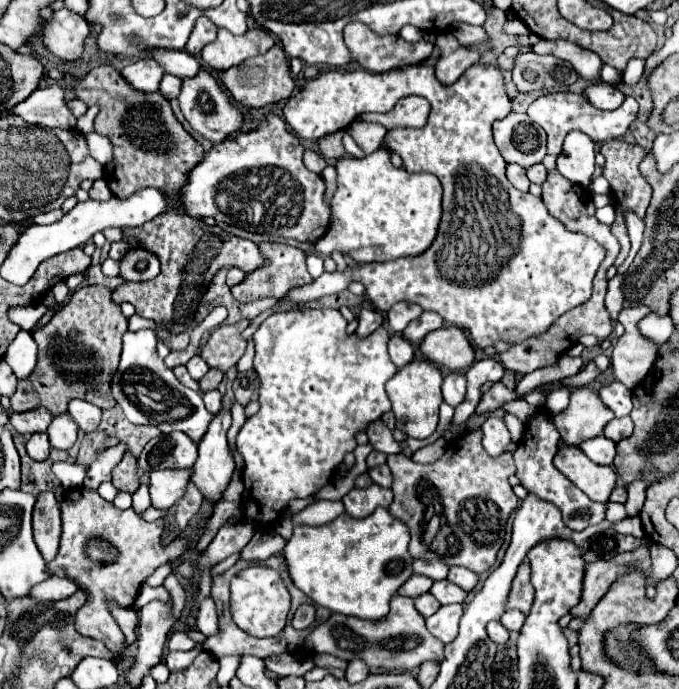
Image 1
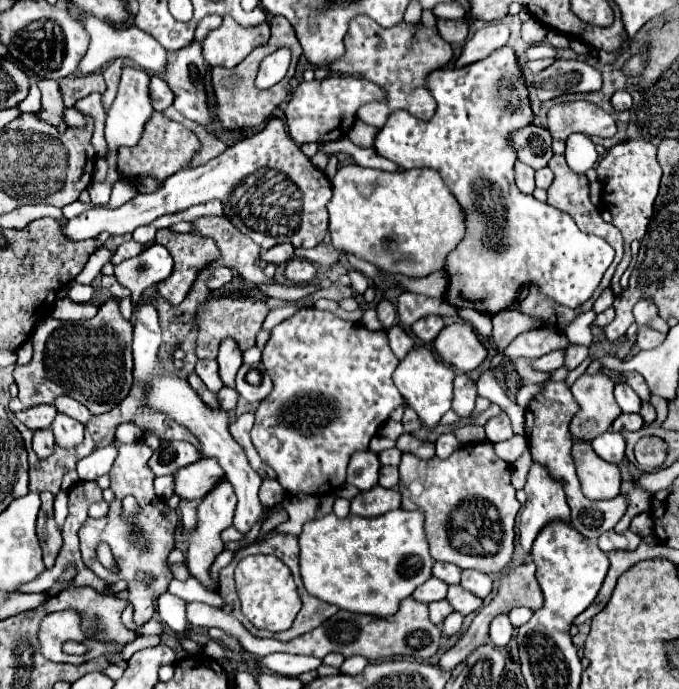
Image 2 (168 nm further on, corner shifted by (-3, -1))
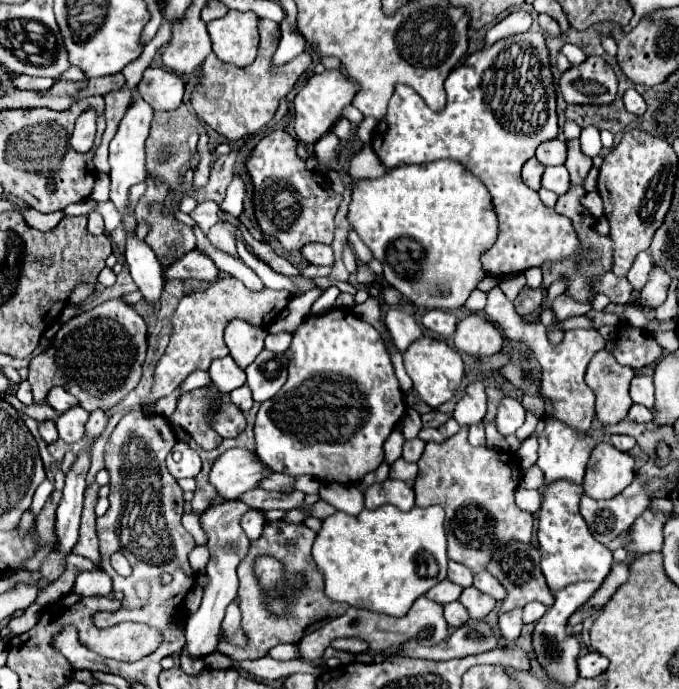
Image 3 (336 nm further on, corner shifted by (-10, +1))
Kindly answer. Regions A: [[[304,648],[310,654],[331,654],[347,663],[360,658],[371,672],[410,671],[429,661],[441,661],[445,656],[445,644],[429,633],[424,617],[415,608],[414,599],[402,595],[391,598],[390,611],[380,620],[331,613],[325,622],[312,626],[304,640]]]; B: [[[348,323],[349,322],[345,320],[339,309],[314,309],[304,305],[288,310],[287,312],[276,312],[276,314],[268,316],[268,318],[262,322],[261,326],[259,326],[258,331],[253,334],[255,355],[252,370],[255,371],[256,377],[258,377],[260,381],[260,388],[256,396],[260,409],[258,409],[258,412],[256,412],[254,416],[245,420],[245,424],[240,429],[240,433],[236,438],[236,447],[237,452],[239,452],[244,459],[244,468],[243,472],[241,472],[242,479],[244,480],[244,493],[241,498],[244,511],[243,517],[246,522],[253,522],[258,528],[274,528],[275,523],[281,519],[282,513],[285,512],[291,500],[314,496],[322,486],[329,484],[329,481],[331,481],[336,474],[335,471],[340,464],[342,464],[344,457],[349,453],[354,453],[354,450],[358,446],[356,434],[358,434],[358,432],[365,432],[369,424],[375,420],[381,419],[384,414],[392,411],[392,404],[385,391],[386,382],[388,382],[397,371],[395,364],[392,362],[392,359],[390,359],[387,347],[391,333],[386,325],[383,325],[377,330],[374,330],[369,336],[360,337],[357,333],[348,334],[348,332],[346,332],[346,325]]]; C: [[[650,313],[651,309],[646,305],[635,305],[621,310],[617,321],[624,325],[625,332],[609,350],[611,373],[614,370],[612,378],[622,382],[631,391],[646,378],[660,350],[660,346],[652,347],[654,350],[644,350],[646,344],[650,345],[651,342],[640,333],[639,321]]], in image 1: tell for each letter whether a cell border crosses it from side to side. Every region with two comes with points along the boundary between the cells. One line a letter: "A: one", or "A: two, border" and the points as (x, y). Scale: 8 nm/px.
A: one
B: one
C: one

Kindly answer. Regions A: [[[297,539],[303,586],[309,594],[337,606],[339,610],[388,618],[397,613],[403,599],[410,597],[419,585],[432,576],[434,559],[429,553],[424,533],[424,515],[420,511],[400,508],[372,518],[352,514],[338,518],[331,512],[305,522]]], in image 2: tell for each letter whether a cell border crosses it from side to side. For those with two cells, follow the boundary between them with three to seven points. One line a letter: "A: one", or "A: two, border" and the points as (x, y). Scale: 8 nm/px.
A: one

